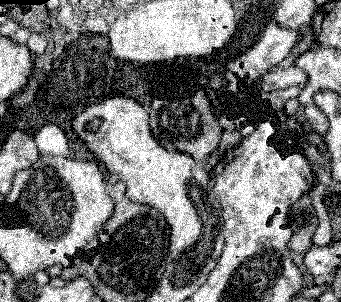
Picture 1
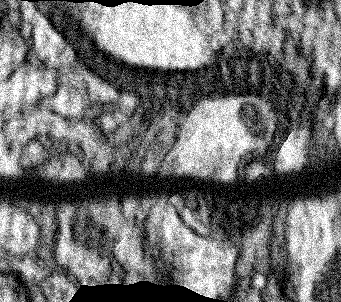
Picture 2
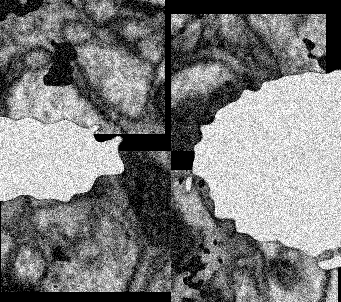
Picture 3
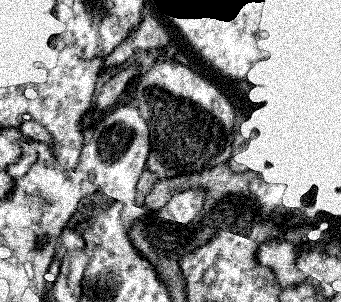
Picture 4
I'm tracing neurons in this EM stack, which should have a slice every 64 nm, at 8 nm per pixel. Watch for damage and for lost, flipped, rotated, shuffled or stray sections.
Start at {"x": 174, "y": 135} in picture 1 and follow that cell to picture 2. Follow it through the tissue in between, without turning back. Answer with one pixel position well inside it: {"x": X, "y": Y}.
{"x": 162, "y": 133}

